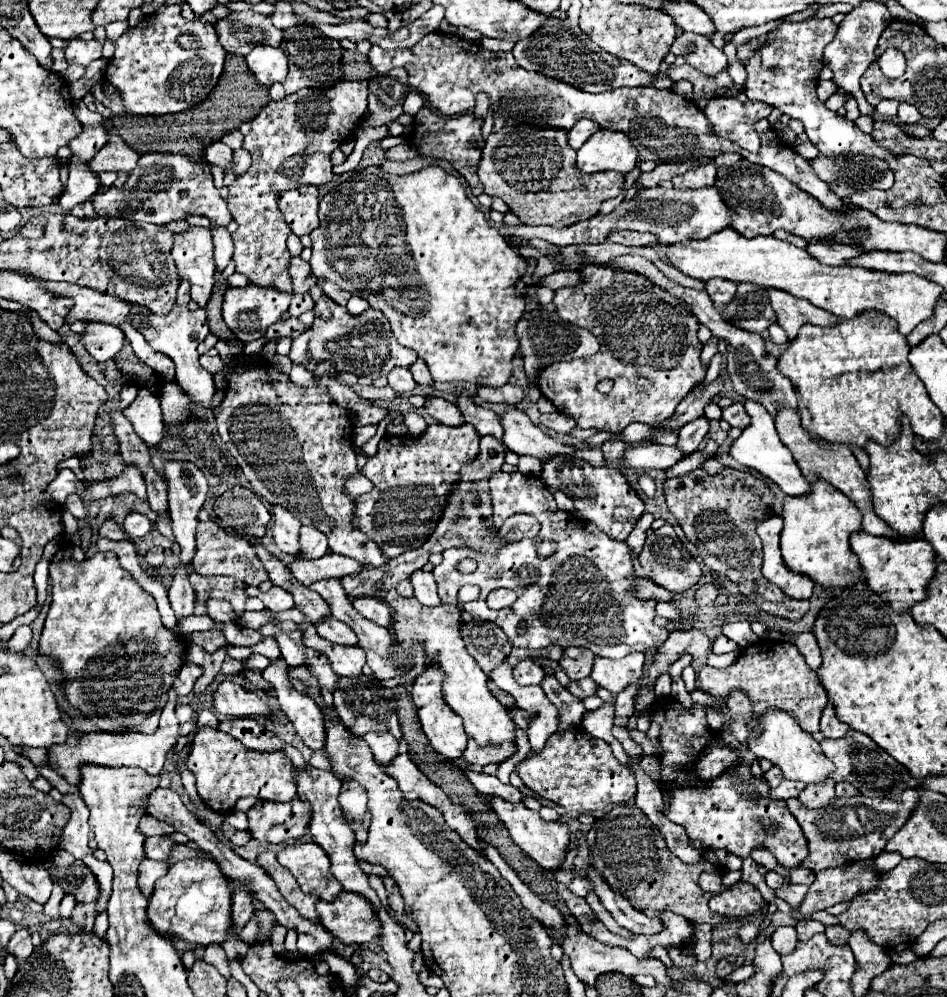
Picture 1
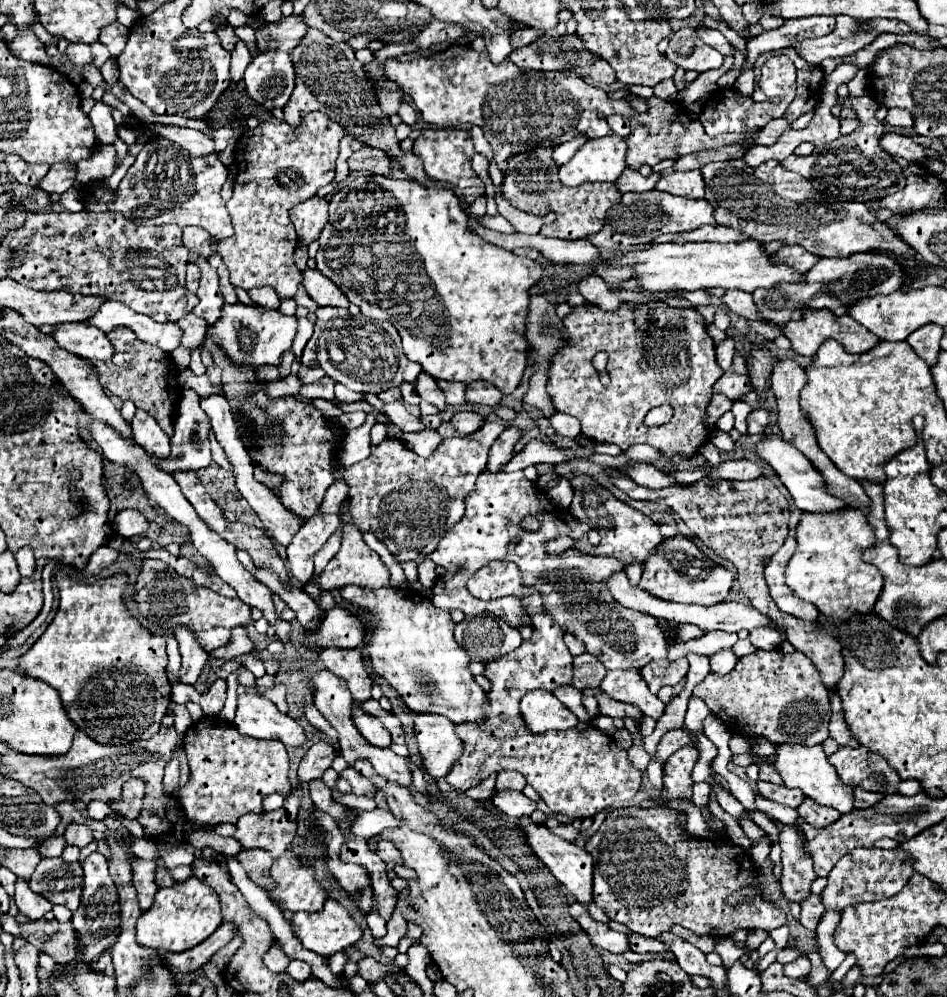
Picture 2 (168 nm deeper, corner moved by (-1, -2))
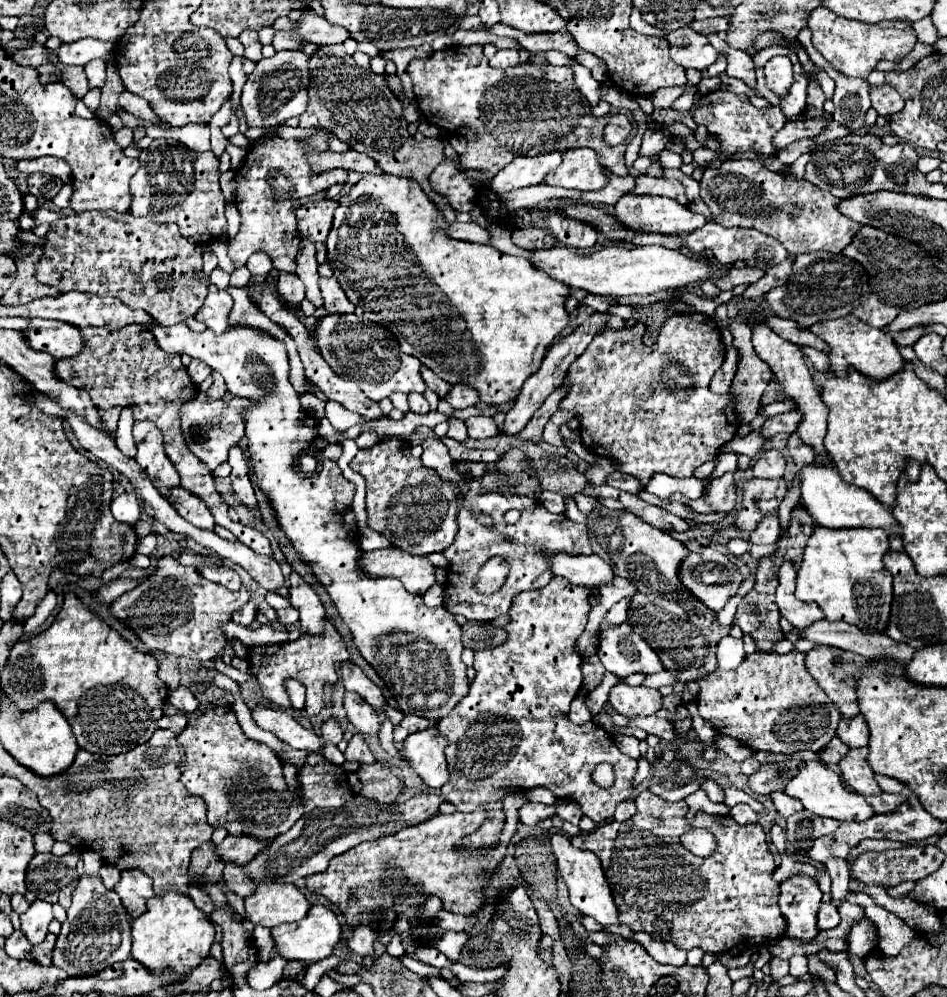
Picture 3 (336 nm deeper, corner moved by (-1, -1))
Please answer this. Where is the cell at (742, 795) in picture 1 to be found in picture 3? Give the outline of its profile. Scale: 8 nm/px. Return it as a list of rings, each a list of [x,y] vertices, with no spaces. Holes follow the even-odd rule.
[[[797,875],[781,883],[779,907],[787,919],[787,937],[815,939],[819,935],[817,913],[821,905],[821,891],[817,881]]]

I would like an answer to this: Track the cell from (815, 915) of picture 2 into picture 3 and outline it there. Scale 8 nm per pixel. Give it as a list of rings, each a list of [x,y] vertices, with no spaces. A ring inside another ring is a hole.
[[[821,903],[821,909],[819,909],[819,929],[831,929],[839,923],[839,913],[837,913],[837,907],[833,903]]]

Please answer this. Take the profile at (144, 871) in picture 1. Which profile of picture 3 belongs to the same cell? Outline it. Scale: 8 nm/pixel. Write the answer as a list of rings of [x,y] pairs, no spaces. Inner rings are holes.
[[[141,871],[121,873],[121,881],[113,887],[113,891],[121,897],[121,903],[125,905],[131,917],[139,917],[141,913],[145,913],[147,899],[155,895],[151,887],[151,879],[145,877],[145,873]]]

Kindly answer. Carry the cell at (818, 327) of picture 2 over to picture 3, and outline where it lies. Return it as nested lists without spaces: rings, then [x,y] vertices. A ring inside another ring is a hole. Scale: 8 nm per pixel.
[[[853,315],[815,323],[809,327],[809,331],[815,333],[817,337],[821,337],[831,347],[831,353],[829,353],[831,371],[837,377],[847,377],[849,369],[857,369],[861,375],[865,375],[869,379],[873,377],[873,381],[885,381],[887,377],[899,373],[905,367],[905,359],[899,355],[899,349],[893,343],[891,335],[887,335],[879,329],[873,329],[871,325],[865,325],[863,321],[857,321],[857,317],[853,317]]]

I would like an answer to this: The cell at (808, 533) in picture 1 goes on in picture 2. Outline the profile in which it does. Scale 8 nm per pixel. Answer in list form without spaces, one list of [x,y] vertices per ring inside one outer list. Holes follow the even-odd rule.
[[[845,506],[829,514],[801,512],[795,540],[797,548],[787,562],[785,582],[799,598],[815,604],[817,610],[831,616],[833,622],[873,610],[883,586],[883,576],[875,566],[861,558],[861,552],[877,542],[873,528],[861,510]]]

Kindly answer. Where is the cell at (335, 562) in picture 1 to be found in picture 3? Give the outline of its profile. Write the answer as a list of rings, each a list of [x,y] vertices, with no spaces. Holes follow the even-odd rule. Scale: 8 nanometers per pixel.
[[[393,545],[377,551],[367,551],[361,557],[361,567],[373,577],[397,577],[409,593],[423,595],[435,581],[435,567],[427,557],[413,557]]]

